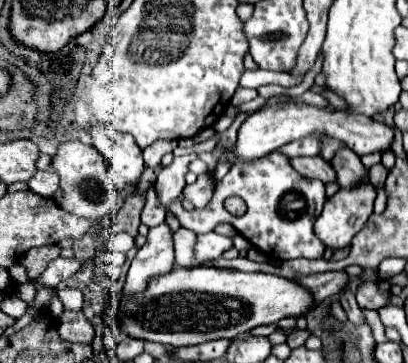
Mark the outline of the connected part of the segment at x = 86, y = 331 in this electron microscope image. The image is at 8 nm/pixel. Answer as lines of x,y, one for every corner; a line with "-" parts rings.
63,309
61,317
57,319
59,323
59,333
65,341
71,343
91,343
95,337
93,325
85,319
83,311
69,311

